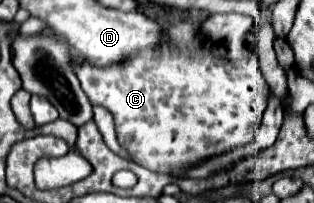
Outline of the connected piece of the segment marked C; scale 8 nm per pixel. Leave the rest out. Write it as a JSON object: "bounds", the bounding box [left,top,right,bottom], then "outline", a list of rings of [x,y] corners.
{"bounds":[74,18,270,176],"outline":[[[172,18],[162,20],[162,26],[170,30],[170,50],[150,50],[150,54],[138,54],[138,58],[126,66],[98,68],[74,60],[74,74],[78,74],[90,104],[102,106],[114,116],[118,142],[136,164],[158,174],[182,176],[188,168],[212,156],[220,156],[238,146],[250,144],[262,124],[270,90],[262,78],[258,56],[252,48],[246,60],[234,62],[226,58],[224,46],[220,42],[212,42],[212,38],[202,30],[200,22],[190,18]]]}

